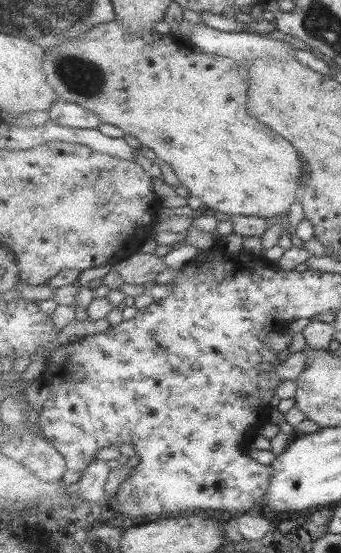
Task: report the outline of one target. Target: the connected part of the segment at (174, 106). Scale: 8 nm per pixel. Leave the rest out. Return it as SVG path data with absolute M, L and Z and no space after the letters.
M116 17L110 23L101 23L94 27L93 30L78 36L78 39L64 41L45 51L44 59L44 76L48 84L54 88L57 97L76 103L88 111L96 114L102 120L102 124L110 124L120 128L124 133L128 133L136 138L139 143L150 148L155 155L164 160L172 167L179 182L181 182L191 193L191 196L199 198L204 208L212 211L219 211L231 215L253 215L261 218L276 217L288 213L288 209L294 205L294 201L300 200L301 193L306 181L310 179L304 163L300 160L297 149L292 147L284 137L276 135L270 131L266 125L258 123L248 114L248 74L242 70L242 65L232 59L221 57L212 53L206 53L204 50L195 47L189 40L182 35L176 36L171 32L160 34L155 30L138 30L133 32L130 28L125 28L123 23Z

